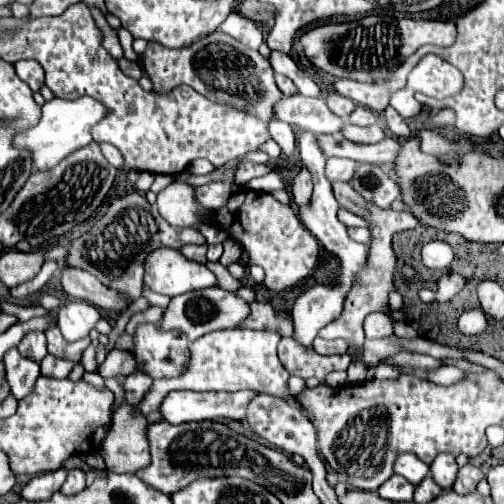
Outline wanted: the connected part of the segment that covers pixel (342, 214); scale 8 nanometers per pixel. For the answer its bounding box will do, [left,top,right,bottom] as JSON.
[338,207,370,227]

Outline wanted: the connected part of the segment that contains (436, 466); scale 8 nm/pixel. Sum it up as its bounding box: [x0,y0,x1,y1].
[430,453,458,489]

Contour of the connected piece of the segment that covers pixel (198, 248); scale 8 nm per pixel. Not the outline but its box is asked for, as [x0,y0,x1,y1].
[180,244,208,264]

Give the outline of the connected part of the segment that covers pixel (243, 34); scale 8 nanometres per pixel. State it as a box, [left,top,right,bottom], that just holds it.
[218,13,264,51]

